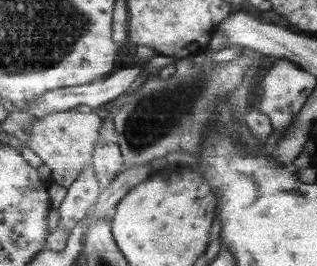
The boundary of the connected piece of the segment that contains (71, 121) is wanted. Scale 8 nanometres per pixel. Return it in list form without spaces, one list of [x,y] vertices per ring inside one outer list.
[[[79,108],[75,110],[52,113],[29,125],[30,138],[24,145],[40,157],[43,163],[51,169],[51,179],[68,188],[81,175],[87,166],[94,161],[94,150],[100,138],[102,123],[99,115],[83,113]]]

